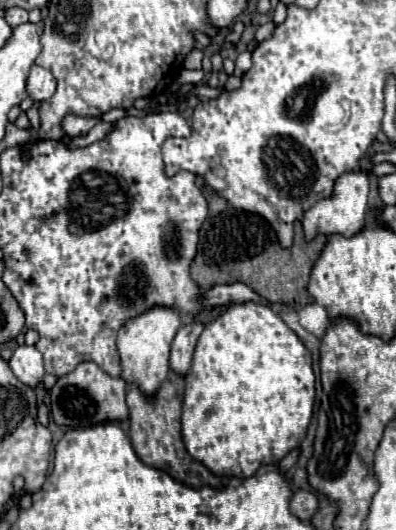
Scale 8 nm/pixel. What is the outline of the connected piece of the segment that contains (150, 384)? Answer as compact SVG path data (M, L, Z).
M157 307L157 309L149 309L149 313L143 313L141 317L135 317L133 321L127 321L119 329L117 349L121 355L121 379L127 385L139 387L139 391L147 399L153 399L159 385L165 381L169 373L169 349L179 327L181 327L181 319L175 309Z

